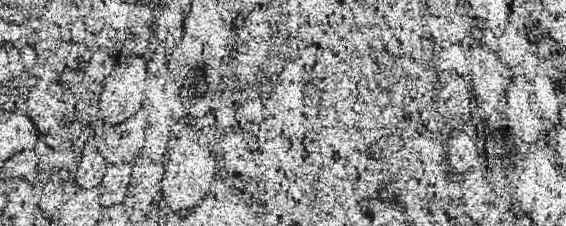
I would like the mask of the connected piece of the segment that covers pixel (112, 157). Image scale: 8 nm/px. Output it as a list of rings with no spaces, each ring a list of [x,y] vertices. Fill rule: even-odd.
[[[137,112],[119,124],[109,126],[103,124],[99,128],[95,144],[109,164],[119,166],[123,162],[133,162],[135,158],[141,156],[143,134],[145,134],[145,114]]]

